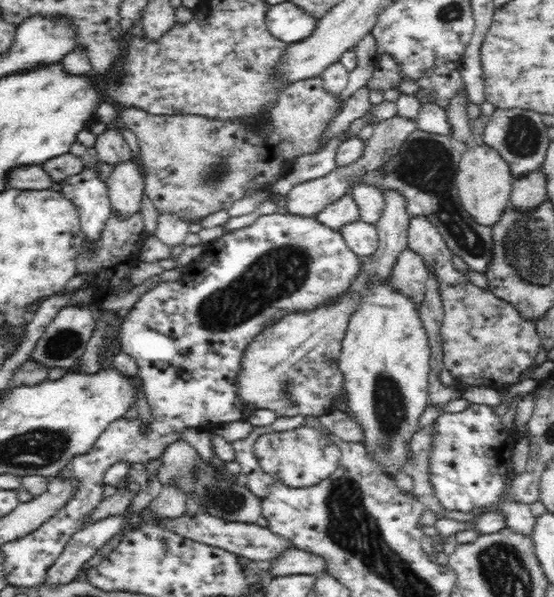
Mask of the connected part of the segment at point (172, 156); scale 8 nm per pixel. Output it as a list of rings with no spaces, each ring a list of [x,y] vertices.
[[[321,76],[313,77],[309,80],[288,83],[285,88],[280,92],[281,96],[276,100],[276,105],[270,110],[272,129],[268,132],[255,132],[247,128],[241,127],[237,121],[226,121],[210,119],[199,115],[187,115],[187,114],[175,114],[171,116],[167,115],[151,115],[148,112],[140,110],[140,108],[125,108],[118,112],[118,120],[122,126],[129,128],[131,132],[134,132],[138,138],[138,143],[141,148],[143,162],[146,166],[146,175],[144,178],[144,193],[151,198],[155,208],[158,212],[170,212],[171,215],[178,216],[179,219],[183,219],[188,224],[191,222],[201,221],[208,214],[213,214],[217,210],[225,210],[230,206],[233,206],[233,202],[239,200],[242,196],[245,196],[247,190],[269,188],[279,176],[281,176],[281,168],[285,168],[283,164],[291,164],[297,156],[301,154],[311,154],[319,151],[319,140],[321,140],[321,134],[323,130],[327,128],[327,124],[331,122],[331,118],[337,116],[337,104],[339,104],[339,96],[331,95],[325,88],[323,88],[323,81]]]

